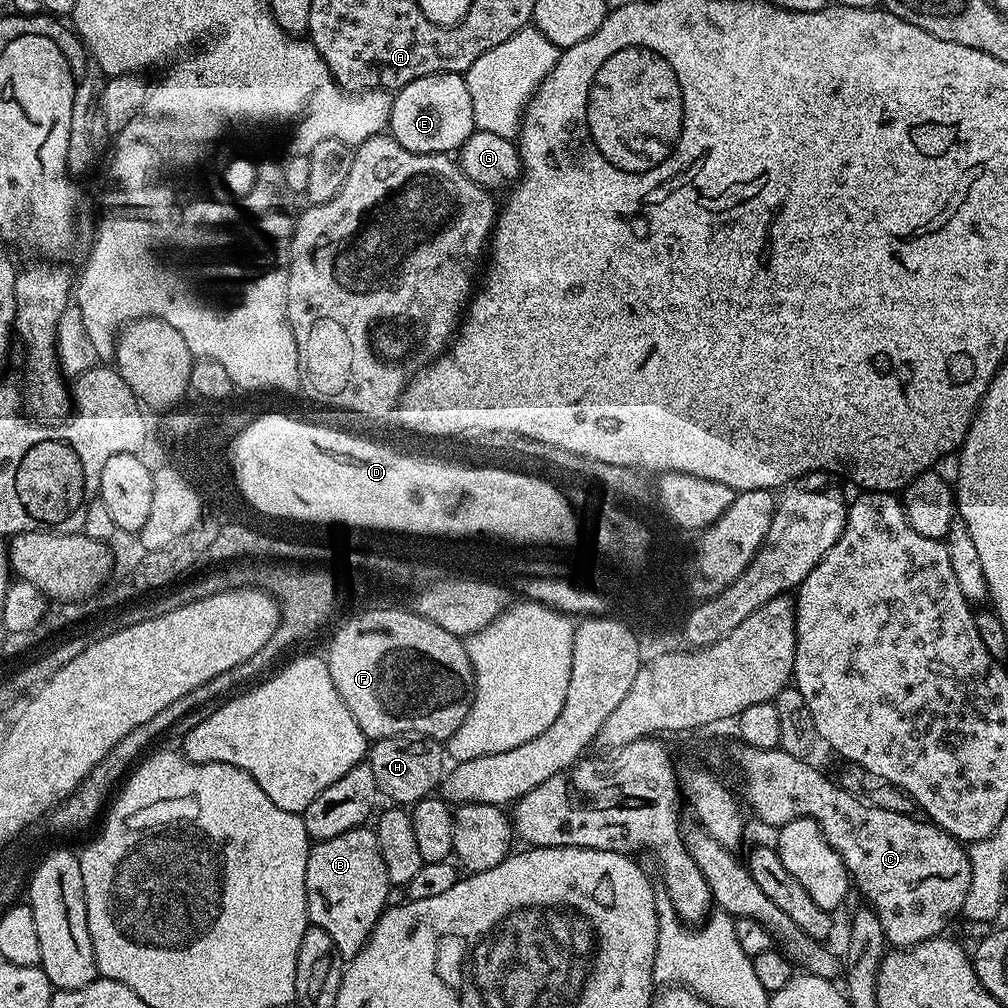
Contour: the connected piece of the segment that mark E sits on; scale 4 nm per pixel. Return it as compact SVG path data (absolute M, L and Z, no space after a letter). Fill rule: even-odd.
M439 72L414 78L392 98L390 135L406 150L422 154L452 154L478 128L478 104L472 101L465 77L458 72Z

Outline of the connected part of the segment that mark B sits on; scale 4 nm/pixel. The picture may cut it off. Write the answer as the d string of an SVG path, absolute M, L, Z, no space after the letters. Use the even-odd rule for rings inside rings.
M371 827L346 830L334 838L317 840L306 858L306 906L314 927L330 934L337 952L345 961L353 960L368 941L368 936L389 903L386 862L378 850L378 838Z

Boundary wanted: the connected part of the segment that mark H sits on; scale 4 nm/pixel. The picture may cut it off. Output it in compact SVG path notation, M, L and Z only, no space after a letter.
M392 737L375 741L368 752L377 791L391 803L410 806L431 795L443 779L446 752L439 741L423 737Z

